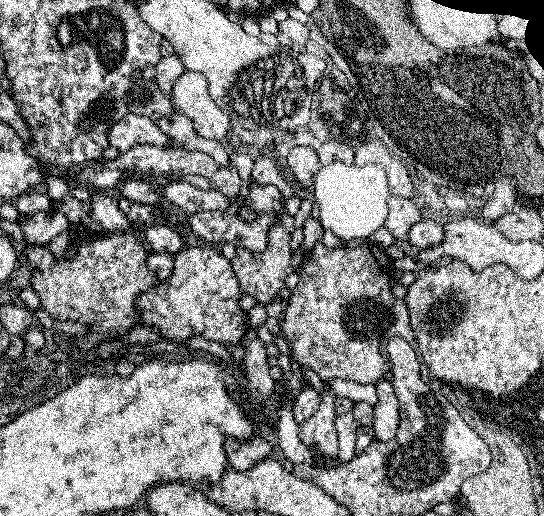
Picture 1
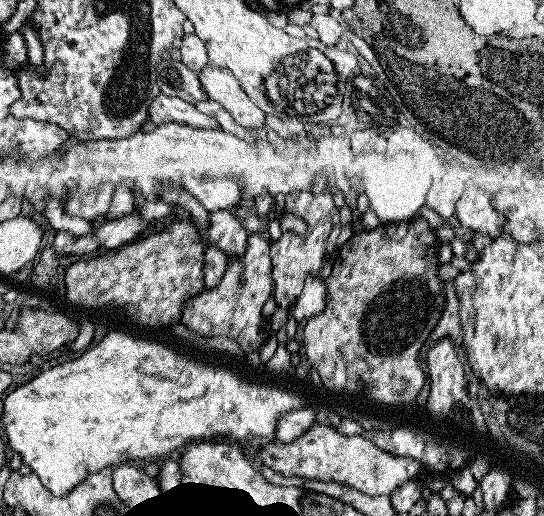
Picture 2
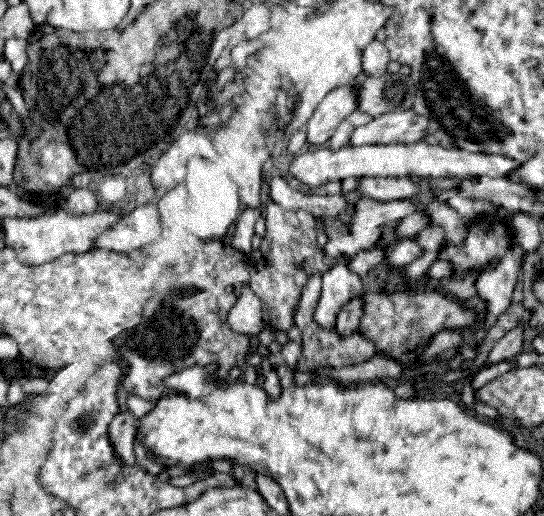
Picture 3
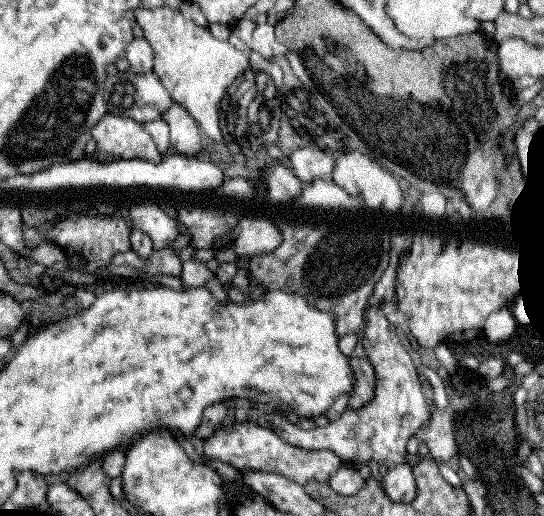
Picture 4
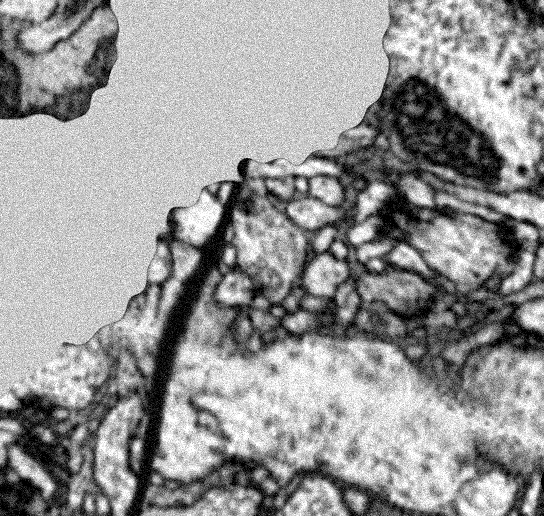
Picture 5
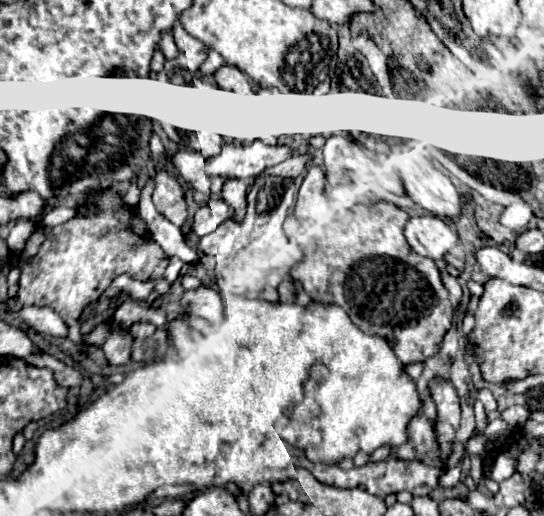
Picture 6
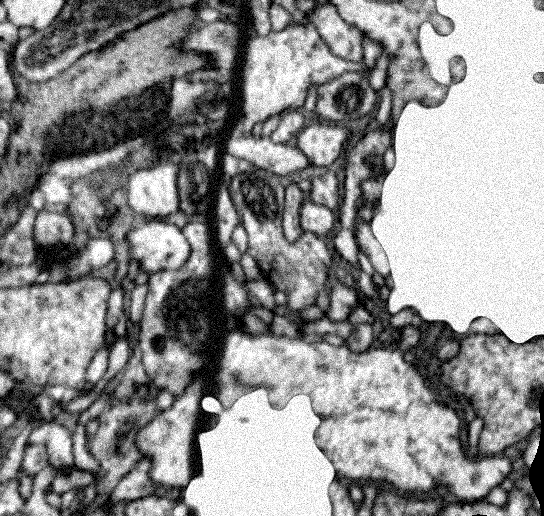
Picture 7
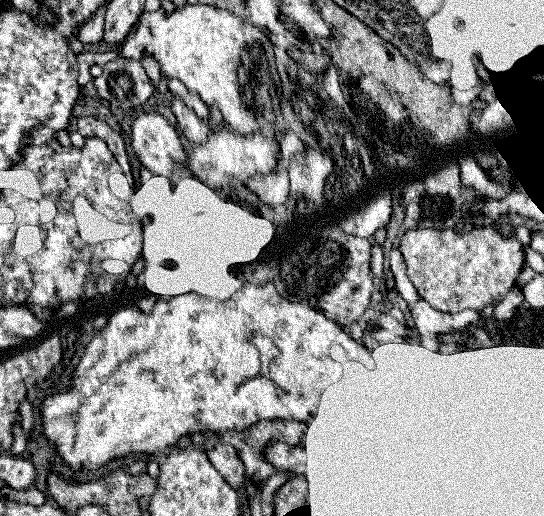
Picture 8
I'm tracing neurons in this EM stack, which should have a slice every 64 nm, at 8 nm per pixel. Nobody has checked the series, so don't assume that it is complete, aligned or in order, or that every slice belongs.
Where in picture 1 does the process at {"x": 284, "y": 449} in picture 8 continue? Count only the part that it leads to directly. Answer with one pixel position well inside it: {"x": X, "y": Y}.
{"x": 267, "y": 488}

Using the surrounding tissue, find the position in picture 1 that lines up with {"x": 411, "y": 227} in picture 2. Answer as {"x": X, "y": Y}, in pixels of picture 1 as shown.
{"x": 370, "y": 247}

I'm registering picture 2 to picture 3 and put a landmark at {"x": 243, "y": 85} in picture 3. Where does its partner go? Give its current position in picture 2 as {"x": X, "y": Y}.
{"x": 349, "y": 91}

